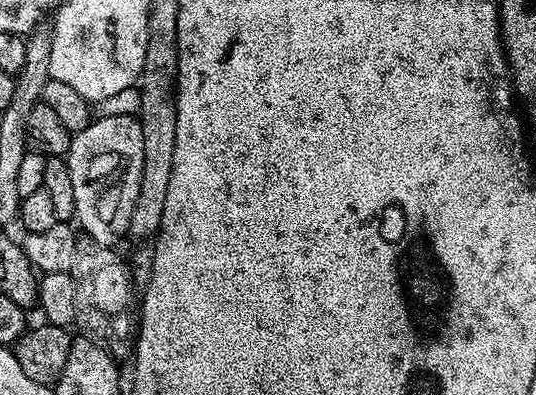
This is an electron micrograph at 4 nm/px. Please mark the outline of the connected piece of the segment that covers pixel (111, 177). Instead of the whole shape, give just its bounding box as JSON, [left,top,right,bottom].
[66,114,144,247]

